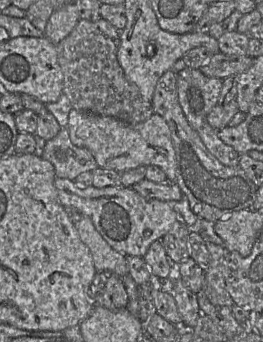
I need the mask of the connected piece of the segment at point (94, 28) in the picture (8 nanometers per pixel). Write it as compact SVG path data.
M80 19L71 33L55 45L63 73L63 93L78 111L136 124L155 112L152 103L144 100L137 86L125 77L117 59L119 39L120 31L105 19L95 22Z

